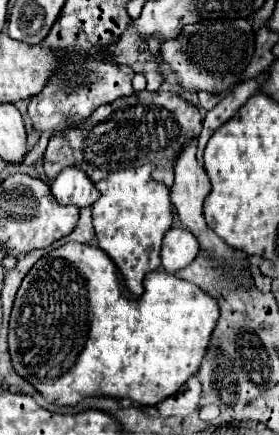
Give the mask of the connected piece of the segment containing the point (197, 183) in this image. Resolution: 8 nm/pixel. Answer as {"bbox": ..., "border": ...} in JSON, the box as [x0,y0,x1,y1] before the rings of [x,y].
{"bbox":[171,138,247,270],"border":[[[193,138],[191,144],[187,144],[187,146],[181,150],[181,154],[179,154],[177,162],[175,162],[175,168],[173,168],[173,170],[175,170],[175,184],[171,186],[171,202],[173,202],[173,206],[175,206],[177,214],[179,214],[179,220],[183,222],[185,228],[191,230],[191,234],[199,240],[199,244],[201,244],[203,250],[213,252],[215,258],[225,260],[227,264],[235,266],[237,270],[239,270],[239,268],[245,268],[245,270],[247,270],[247,258],[241,258],[241,252],[239,252],[239,250],[233,250],[229,244],[225,244],[225,242],[223,242],[211,228],[207,228],[207,224],[205,224],[205,218],[203,218],[203,202],[205,202],[207,194],[211,192],[211,184],[209,184],[209,178],[207,178],[205,168],[197,162],[195,152],[197,152],[197,138]]]}

